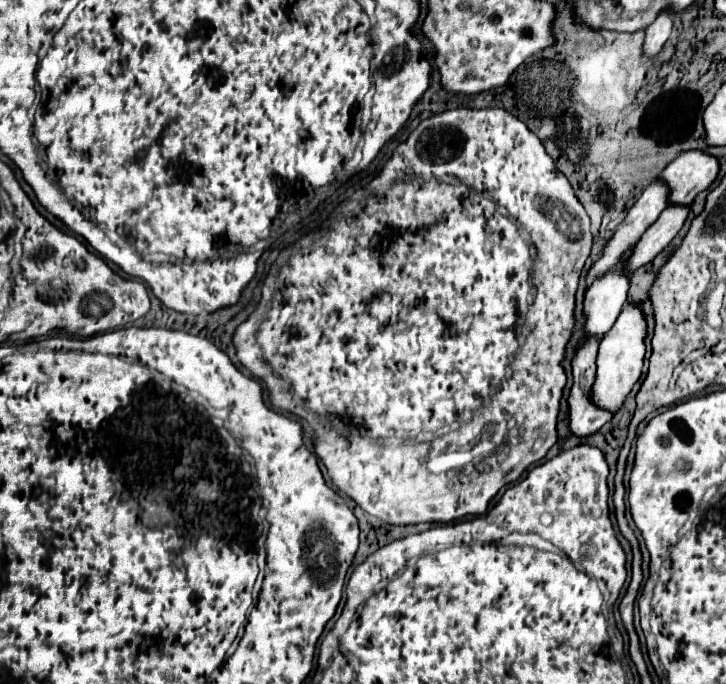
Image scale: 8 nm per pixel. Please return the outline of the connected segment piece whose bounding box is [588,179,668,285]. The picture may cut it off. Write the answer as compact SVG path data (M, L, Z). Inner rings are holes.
M656 179L654 183L650 183L642 197L634 203L634 207L628 211L626 219L620 223L618 231L614 233L614 237L610 239L610 243L604 249L604 255L592 265L590 273L588 273L588 285L602 275L604 271L608 271L622 255L624 251L628 251L632 245L638 243L638 239L644 235L644 231L658 219L658 215L668 207L668 189L666 183L662 183L660 179Z

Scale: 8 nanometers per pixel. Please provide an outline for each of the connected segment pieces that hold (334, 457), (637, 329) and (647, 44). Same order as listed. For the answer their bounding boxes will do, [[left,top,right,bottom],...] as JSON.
[[232,107,592,525],[592,303,646,413],[644,9,672,55]]

